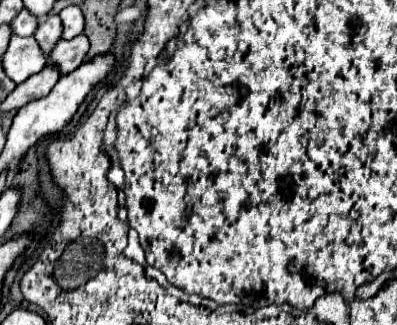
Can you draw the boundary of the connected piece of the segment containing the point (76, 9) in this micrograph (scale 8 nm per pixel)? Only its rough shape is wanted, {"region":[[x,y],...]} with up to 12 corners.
{"region":[[68,6],[58,16],[64,22],[64,40],[84,30],[80,6]]}

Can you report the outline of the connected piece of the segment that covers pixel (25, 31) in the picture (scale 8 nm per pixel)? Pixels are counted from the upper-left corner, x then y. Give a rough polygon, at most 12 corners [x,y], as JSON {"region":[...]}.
{"region":[[20,10],[10,22],[16,36],[32,36],[38,18],[28,10]]}

